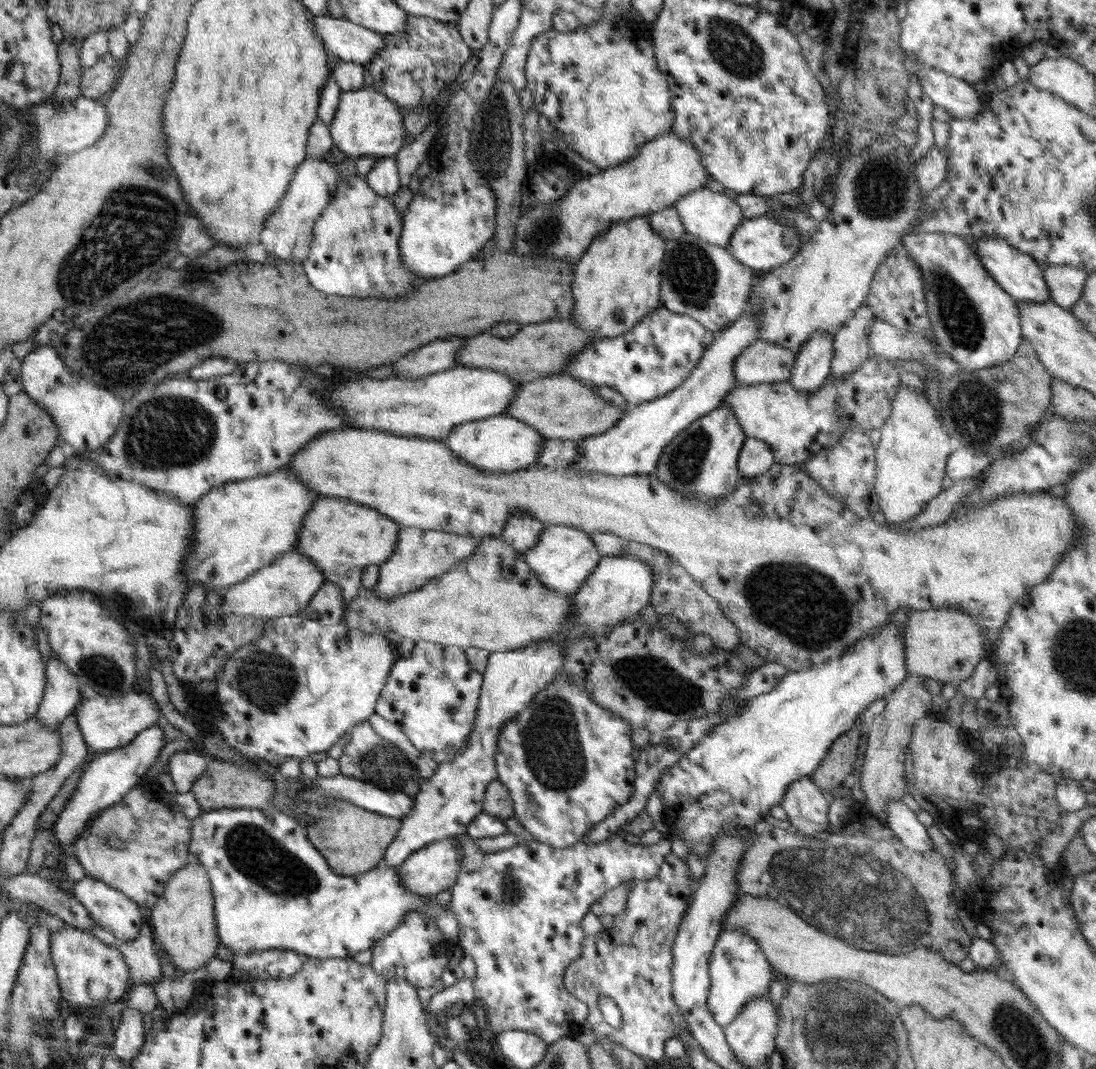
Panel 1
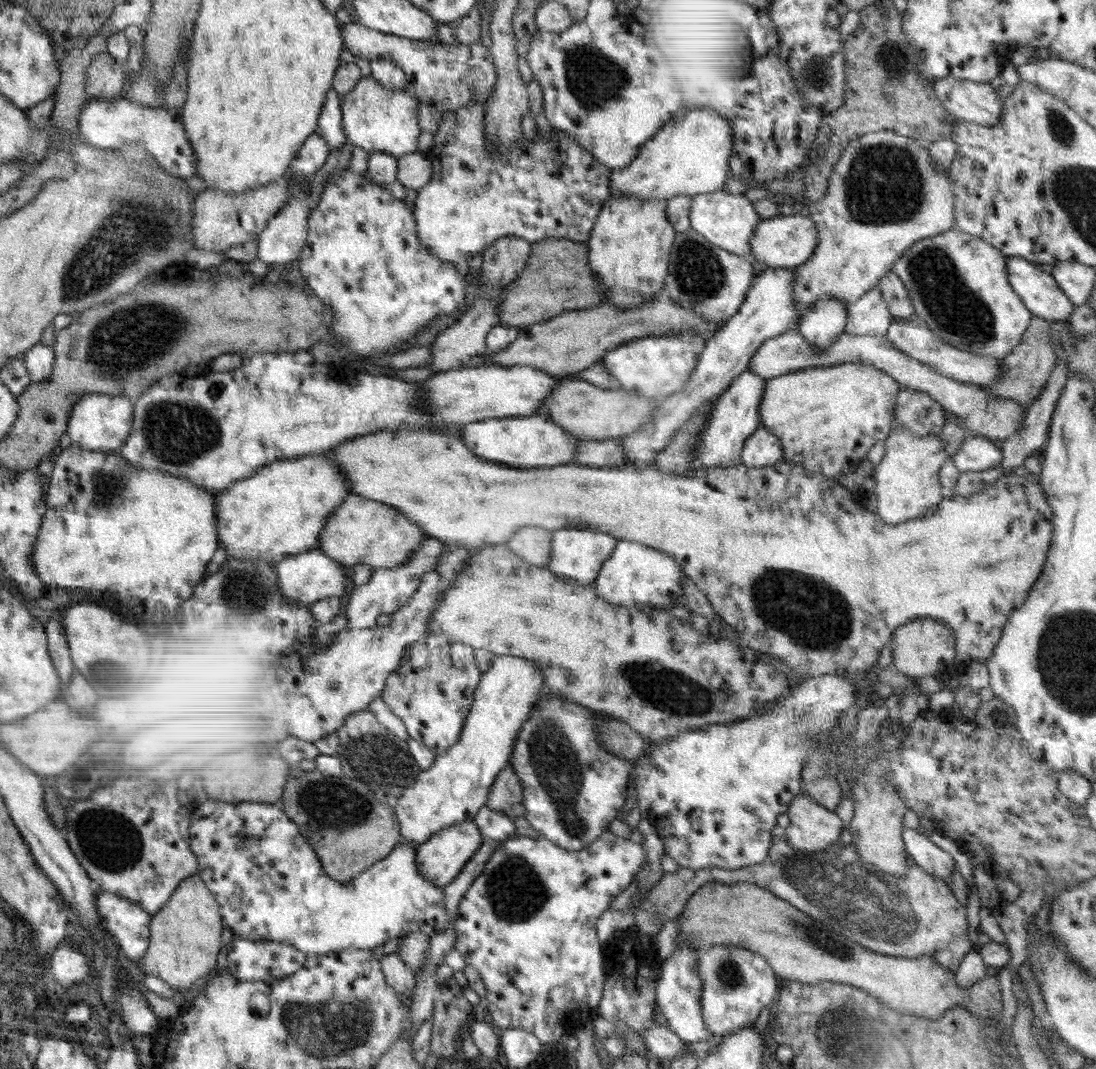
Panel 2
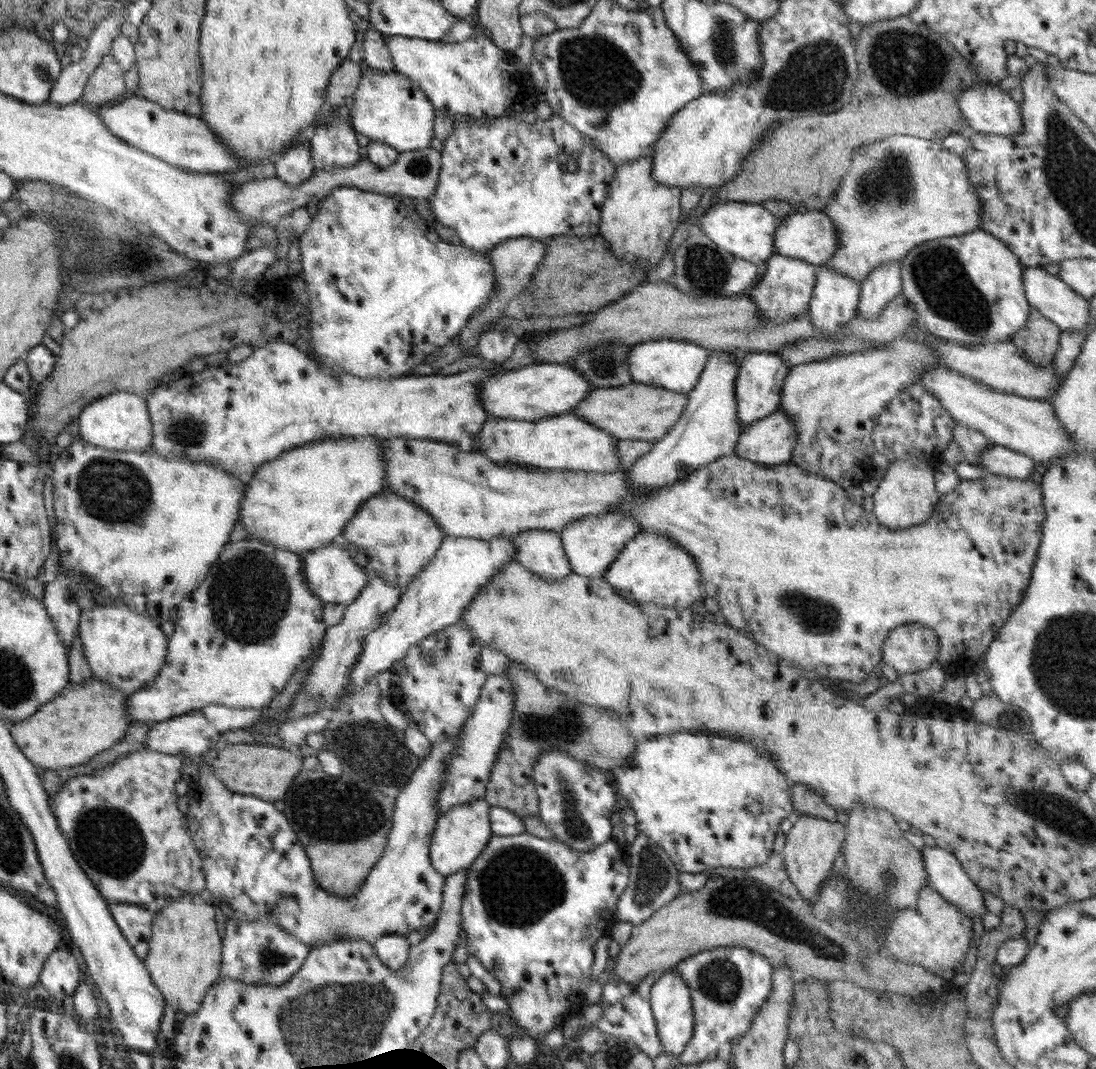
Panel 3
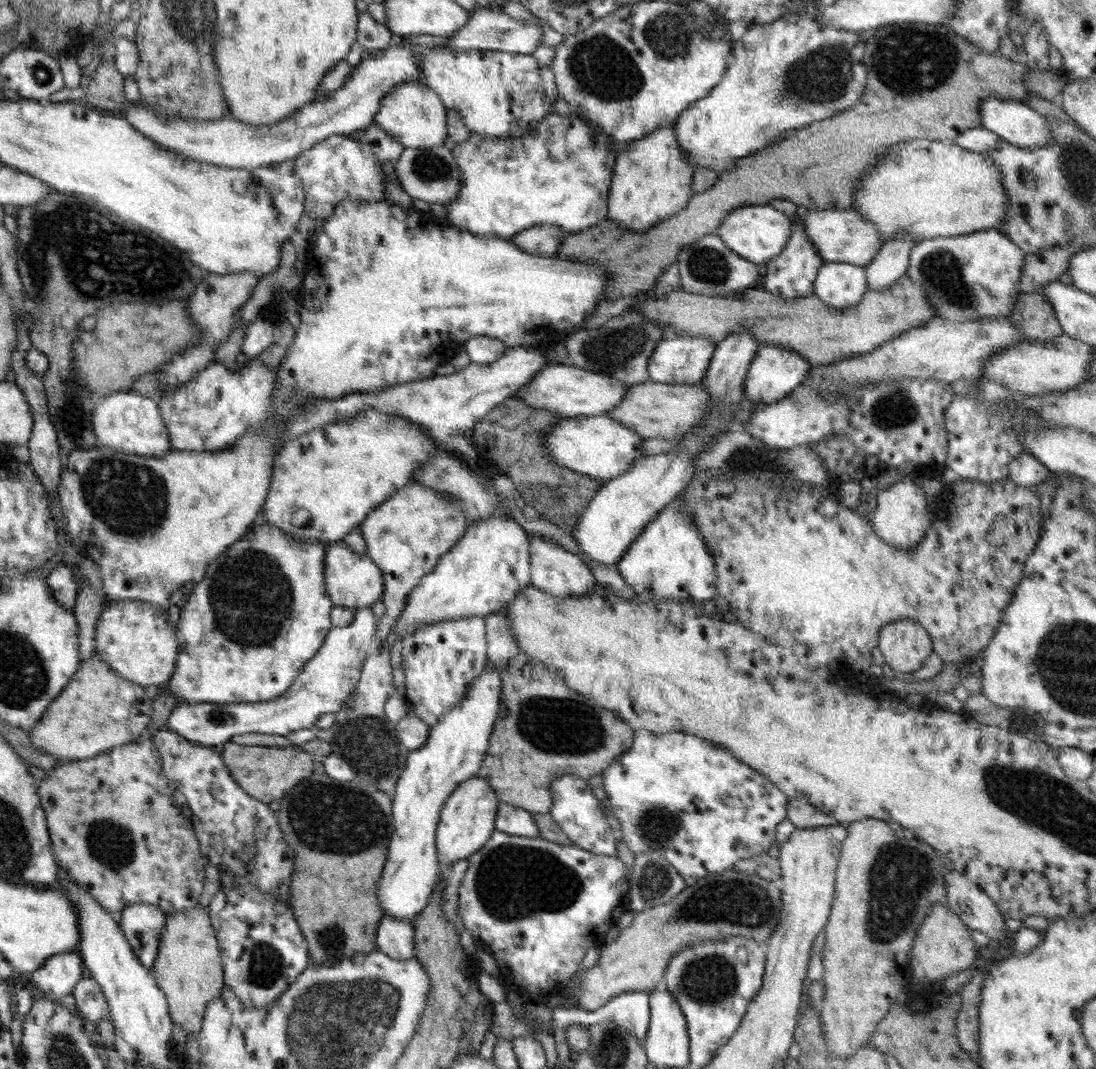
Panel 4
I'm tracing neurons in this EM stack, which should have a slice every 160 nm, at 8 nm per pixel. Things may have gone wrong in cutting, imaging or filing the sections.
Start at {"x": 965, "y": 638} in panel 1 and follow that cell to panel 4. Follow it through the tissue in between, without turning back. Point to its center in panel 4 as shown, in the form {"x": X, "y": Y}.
{"x": 904, "y": 645}

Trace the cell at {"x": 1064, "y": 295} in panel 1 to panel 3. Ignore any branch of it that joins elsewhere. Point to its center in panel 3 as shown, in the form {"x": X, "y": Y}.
{"x": 1085, "y": 276}

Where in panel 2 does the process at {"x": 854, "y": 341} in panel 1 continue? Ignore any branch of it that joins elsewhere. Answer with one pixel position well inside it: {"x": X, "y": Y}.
{"x": 869, "y": 316}

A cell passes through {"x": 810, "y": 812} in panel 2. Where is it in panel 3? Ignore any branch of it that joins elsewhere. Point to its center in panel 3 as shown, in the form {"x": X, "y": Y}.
{"x": 811, "y": 847}

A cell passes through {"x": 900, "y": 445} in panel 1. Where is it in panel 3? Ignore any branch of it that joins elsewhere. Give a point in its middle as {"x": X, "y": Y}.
{"x": 906, "y": 497}

